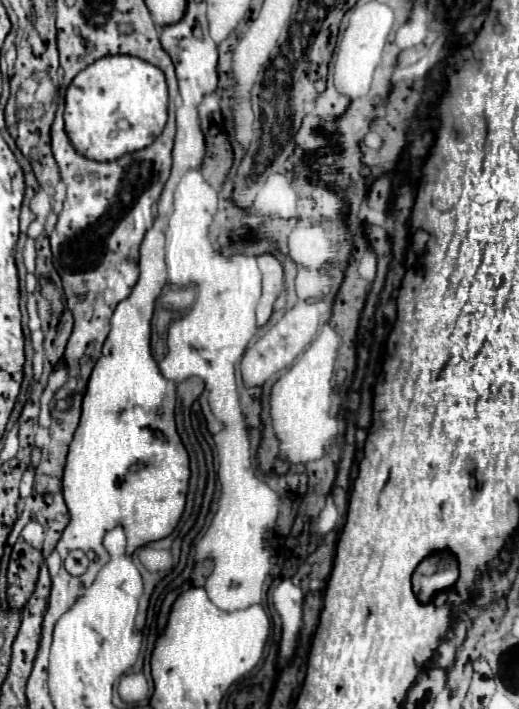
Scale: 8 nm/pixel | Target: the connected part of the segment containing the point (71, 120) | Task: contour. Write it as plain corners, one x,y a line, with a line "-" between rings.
102,57
74,77
66,91
66,133
88,159
114,161
124,153
148,147
168,117
168,85
164,73
140,57

